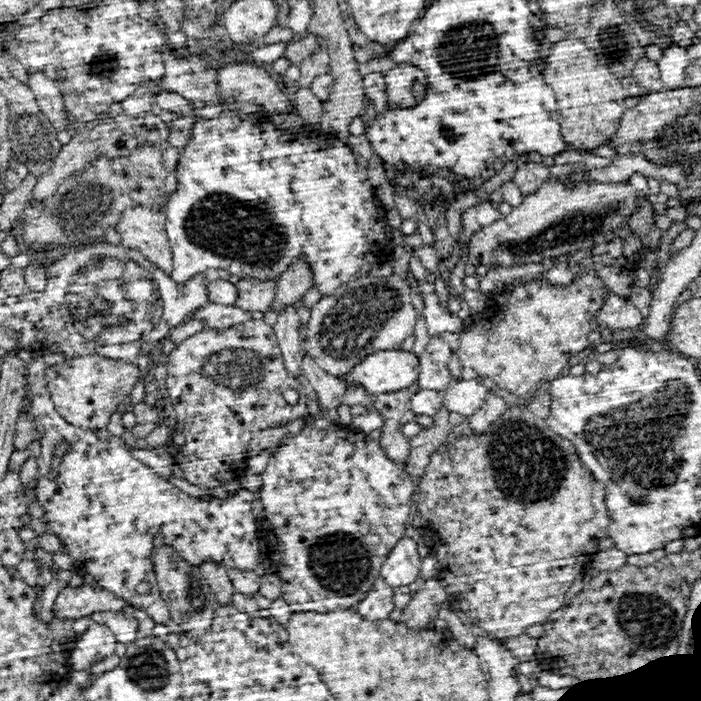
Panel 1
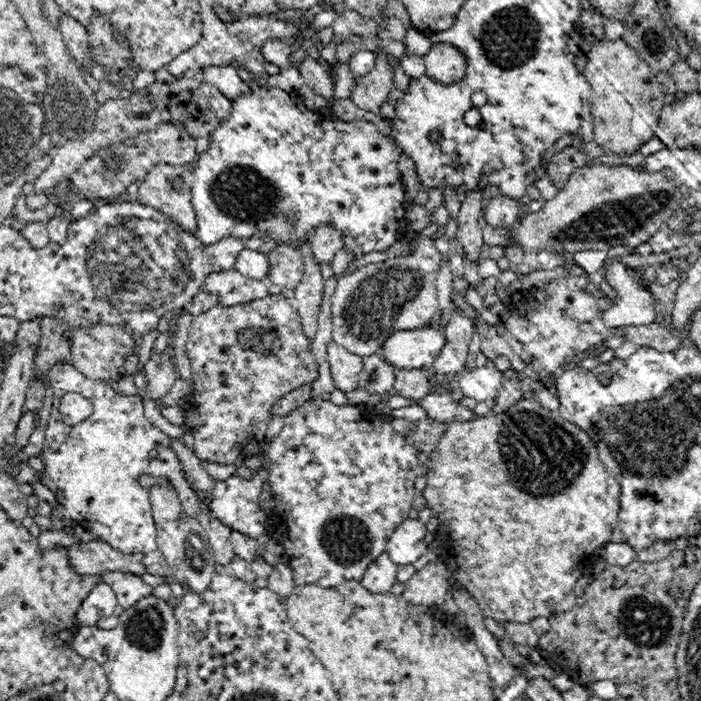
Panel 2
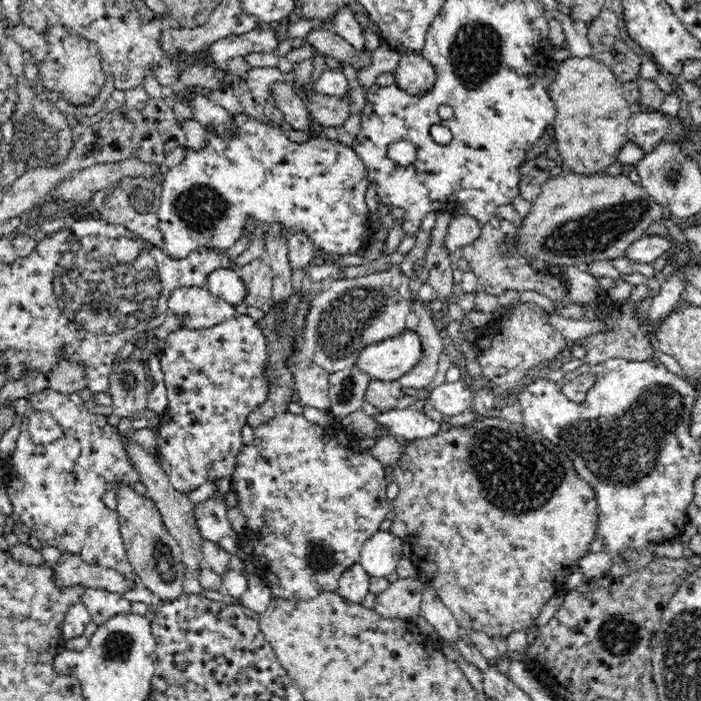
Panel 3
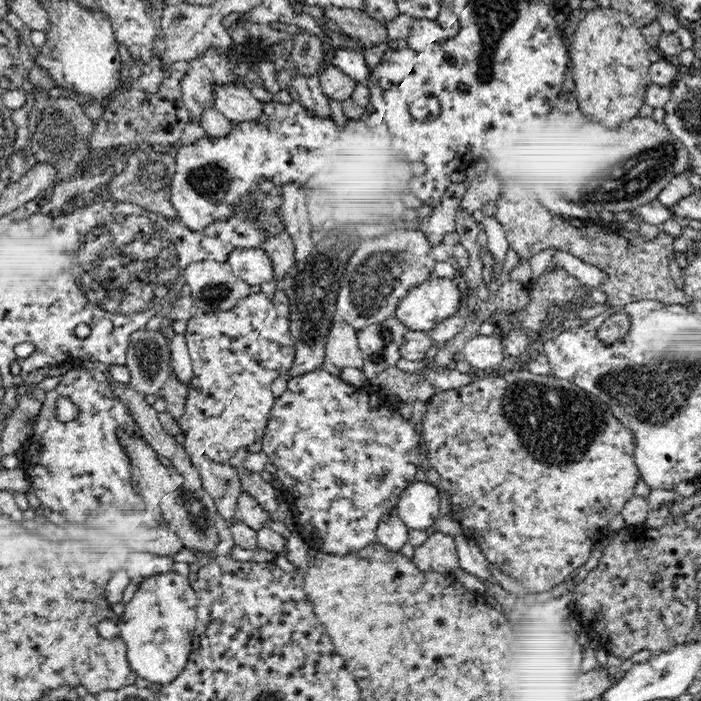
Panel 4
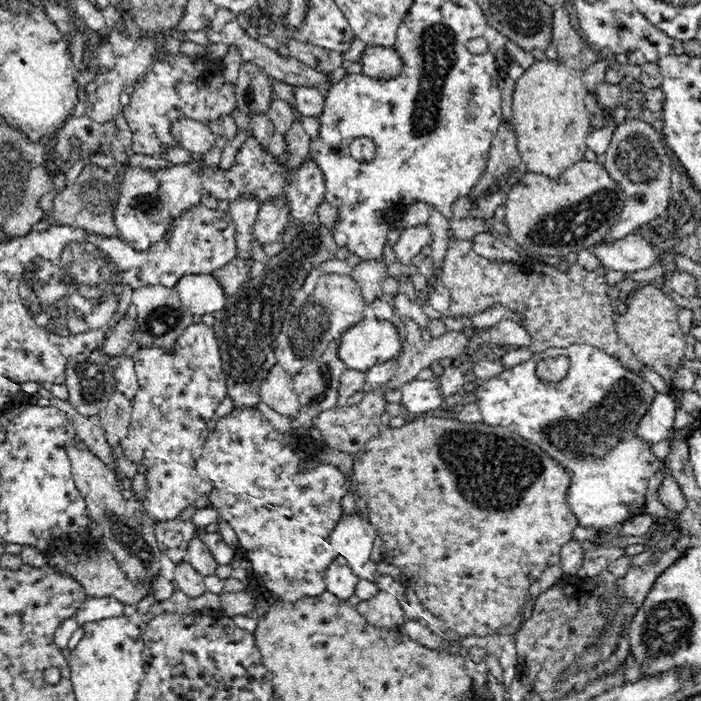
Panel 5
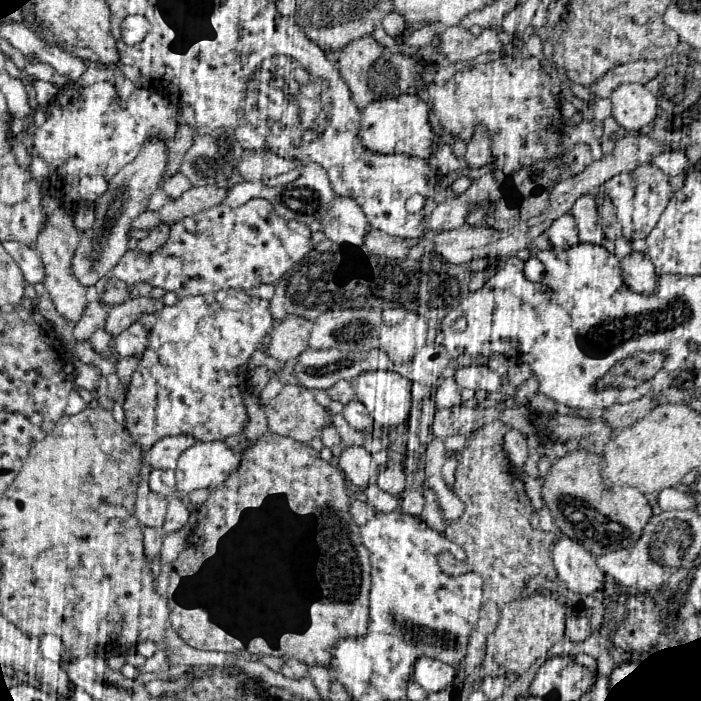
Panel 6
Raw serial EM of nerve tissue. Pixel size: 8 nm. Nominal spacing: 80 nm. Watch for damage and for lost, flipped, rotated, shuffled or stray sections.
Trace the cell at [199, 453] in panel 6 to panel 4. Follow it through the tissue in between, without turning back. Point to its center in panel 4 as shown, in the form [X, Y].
[418, 508]

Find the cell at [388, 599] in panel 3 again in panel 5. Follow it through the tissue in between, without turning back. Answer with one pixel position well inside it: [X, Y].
[384, 611]

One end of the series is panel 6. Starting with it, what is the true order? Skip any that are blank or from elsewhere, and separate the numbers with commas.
6, 5, 4, 3, 2, 1

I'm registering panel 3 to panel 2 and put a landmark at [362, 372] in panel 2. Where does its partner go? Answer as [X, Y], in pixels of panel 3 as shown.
[334, 388]

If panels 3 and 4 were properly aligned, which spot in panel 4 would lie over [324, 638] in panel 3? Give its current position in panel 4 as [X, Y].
[366, 595]

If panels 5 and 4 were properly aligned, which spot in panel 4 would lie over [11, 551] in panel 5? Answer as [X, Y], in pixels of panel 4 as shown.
[51, 518]

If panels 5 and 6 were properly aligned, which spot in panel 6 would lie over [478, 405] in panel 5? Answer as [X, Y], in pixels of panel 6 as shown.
[376, 517]

